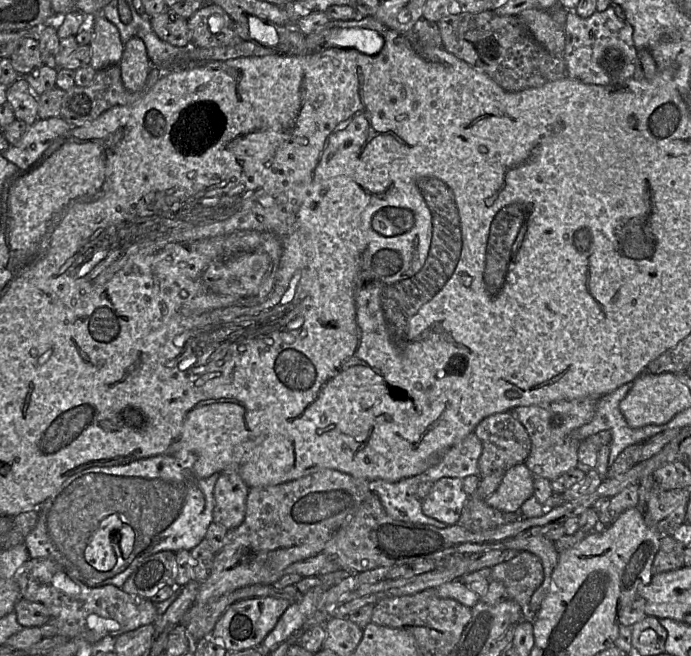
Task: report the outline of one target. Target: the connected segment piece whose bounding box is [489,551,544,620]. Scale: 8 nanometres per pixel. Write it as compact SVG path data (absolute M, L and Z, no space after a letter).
M518 552L512 559L495 565L491 568L490 579L503 583L507 592L507 598L515 601L523 610L523 619L532 620L530 615L529 602L533 593L542 584L544 570L541 560L531 552Z

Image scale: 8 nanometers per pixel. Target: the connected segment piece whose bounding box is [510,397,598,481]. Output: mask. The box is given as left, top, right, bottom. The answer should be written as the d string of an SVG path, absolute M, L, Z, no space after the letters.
M581 397L554 402L547 406L521 406L510 411L522 423L530 436L531 449L524 464L534 477L552 481L561 474L577 468L577 449L580 441L572 438L572 432L591 421L597 401L598 398Z

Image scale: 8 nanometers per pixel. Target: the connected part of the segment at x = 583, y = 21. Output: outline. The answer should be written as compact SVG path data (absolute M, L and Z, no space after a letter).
M611 5L604 11L596 11L588 18L581 18L575 10L570 10L563 28L565 33L563 56L568 77L580 80L585 84L612 86L623 83L633 76L637 56L637 48L633 41L633 28L625 20L620 20L616 16Z

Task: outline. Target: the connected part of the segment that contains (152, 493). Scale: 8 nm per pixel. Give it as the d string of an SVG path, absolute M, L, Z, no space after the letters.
M157 455L135 460L123 465L81 469L70 476L37 508L37 523L24 539L24 544L28 550L29 557L49 558L54 560L64 568L71 578L76 579L89 587L100 588L106 585L113 585L117 588L121 588L130 577L131 573L136 569L139 562L144 558L161 551L172 551L174 553L180 550L191 551L204 539L207 529L213 521L213 510L215 506L214 487L219 475L219 473L215 473L208 478L196 478L188 467L187 462L178 460L171 455Z

